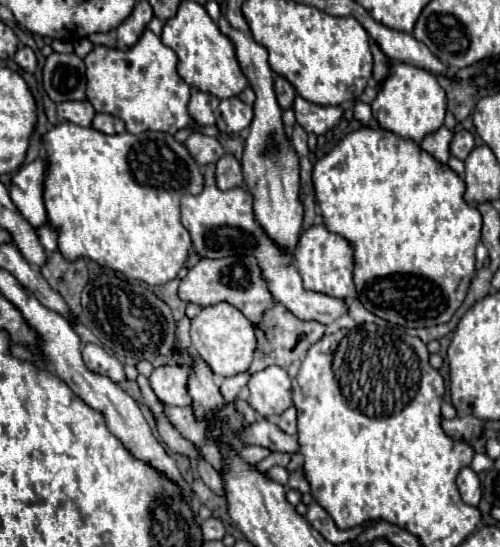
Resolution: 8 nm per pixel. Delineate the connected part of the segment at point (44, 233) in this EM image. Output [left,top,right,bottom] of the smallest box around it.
[37,225,57,255]

